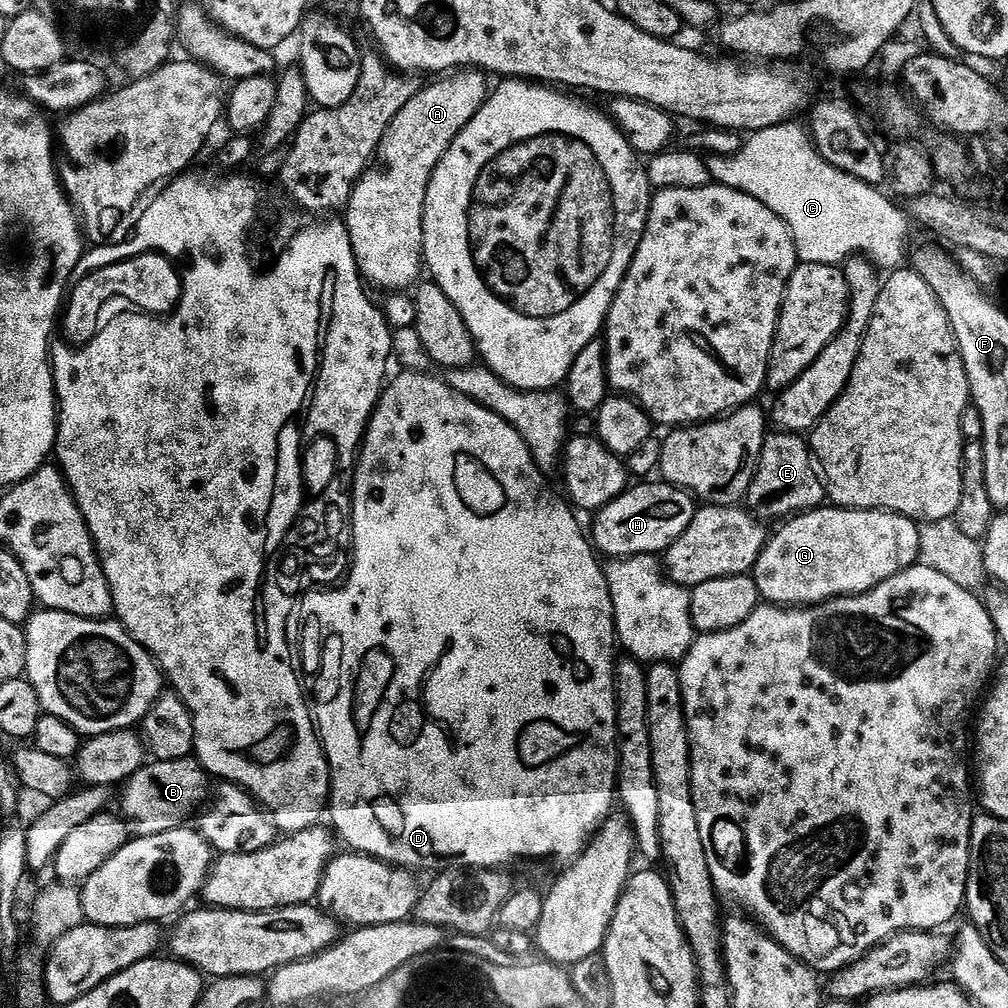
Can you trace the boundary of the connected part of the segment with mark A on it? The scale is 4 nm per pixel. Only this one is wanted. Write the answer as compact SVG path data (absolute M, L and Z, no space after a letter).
M456 70L441 75L433 79L436 80L433 84L425 83L420 92L414 94L414 98L410 98L410 102L406 102L406 106L399 108L392 116L392 124L380 143L378 162L373 163L356 183L346 209L346 223L356 265L360 268L361 277L369 285L377 284L380 288L389 288L389 293L396 294L408 290L408 287L411 289L421 279L420 268L422 272L424 264L424 207L428 187L438 162L442 162L454 138L458 138L470 118L474 118L474 114L478 114L478 110L482 110L488 100L490 84L488 88L487 79L489 77L480 70Z

